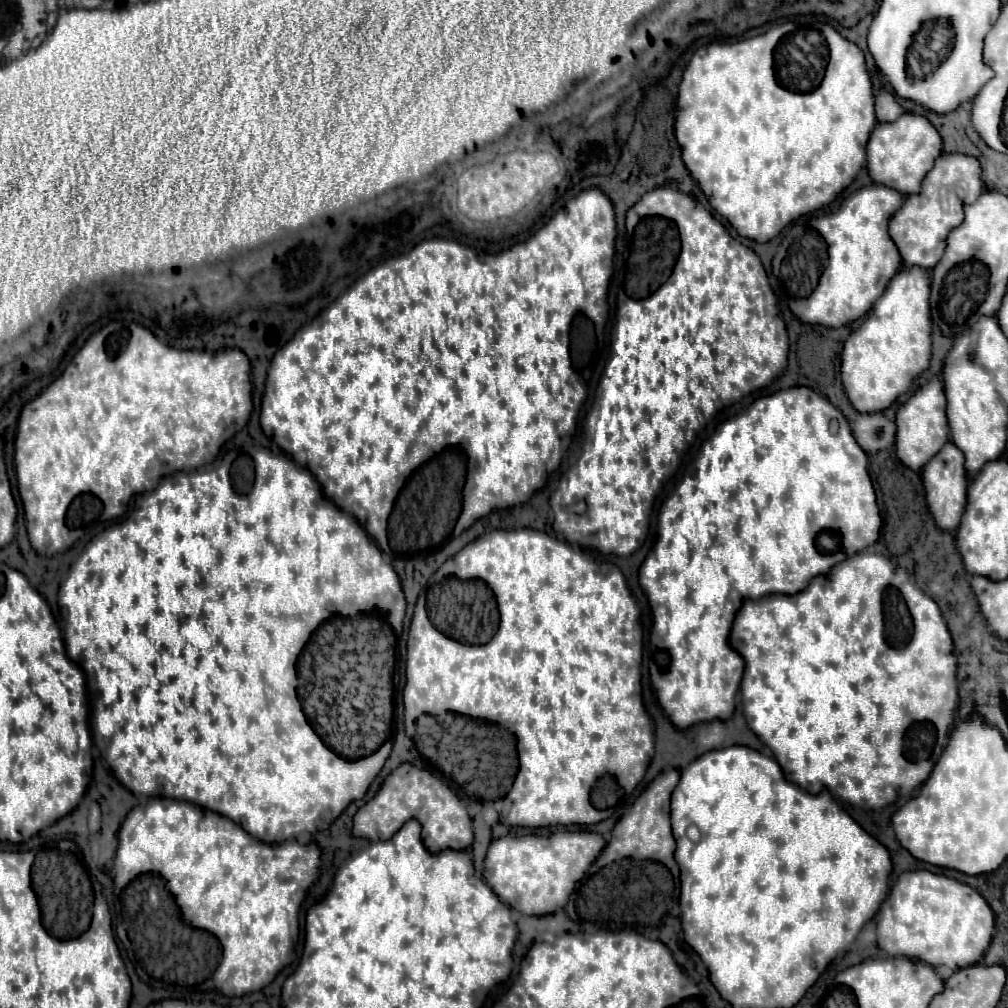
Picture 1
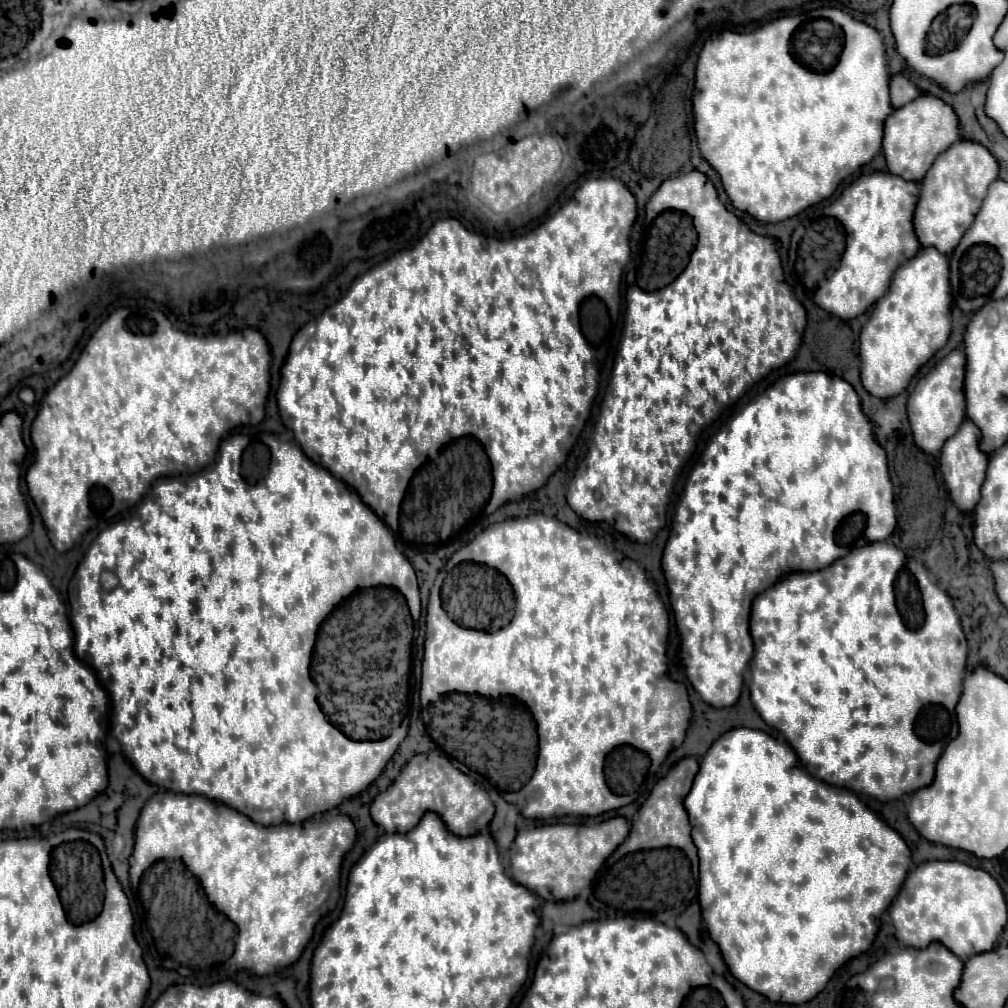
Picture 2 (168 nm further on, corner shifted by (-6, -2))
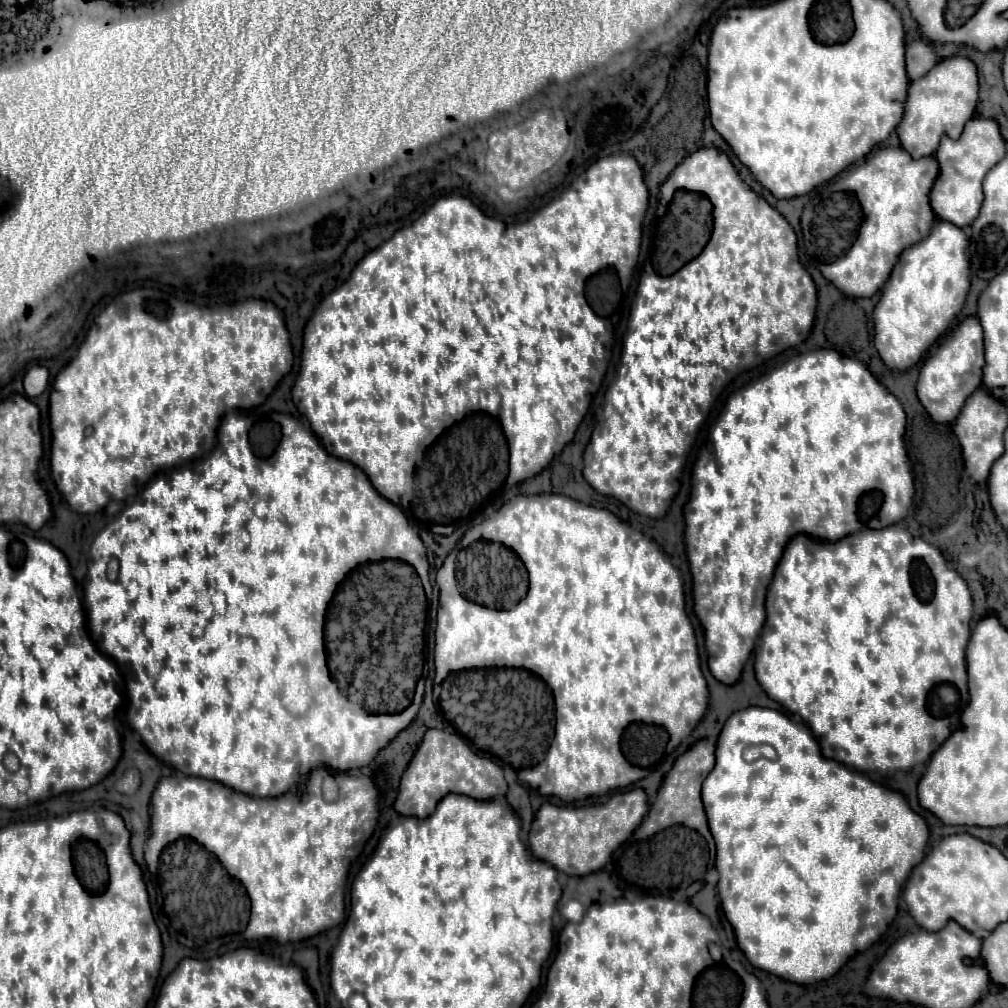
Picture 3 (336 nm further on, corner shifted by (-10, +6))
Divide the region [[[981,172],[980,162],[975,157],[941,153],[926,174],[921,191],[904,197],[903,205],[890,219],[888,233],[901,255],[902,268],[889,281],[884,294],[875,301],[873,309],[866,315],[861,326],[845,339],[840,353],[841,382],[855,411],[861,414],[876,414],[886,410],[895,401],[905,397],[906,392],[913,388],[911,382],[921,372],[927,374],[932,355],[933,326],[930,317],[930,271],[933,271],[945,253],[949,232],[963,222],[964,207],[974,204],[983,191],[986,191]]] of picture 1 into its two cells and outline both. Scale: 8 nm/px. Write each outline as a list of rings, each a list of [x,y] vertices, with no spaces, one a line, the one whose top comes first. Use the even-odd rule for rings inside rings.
[[[941,153],[926,174],[921,191],[904,197],[903,205],[888,224],[888,233],[901,255],[902,267],[917,266],[933,271],[945,253],[949,232],[964,220],[964,207],[974,204],[986,191],[981,172],[980,162],[975,157]]]
[[[902,267],[857,330],[845,339],[840,353],[841,382],[854,410],[876,414],[911,390],[911,382],[930,367],[932,353],[930,271]]]

